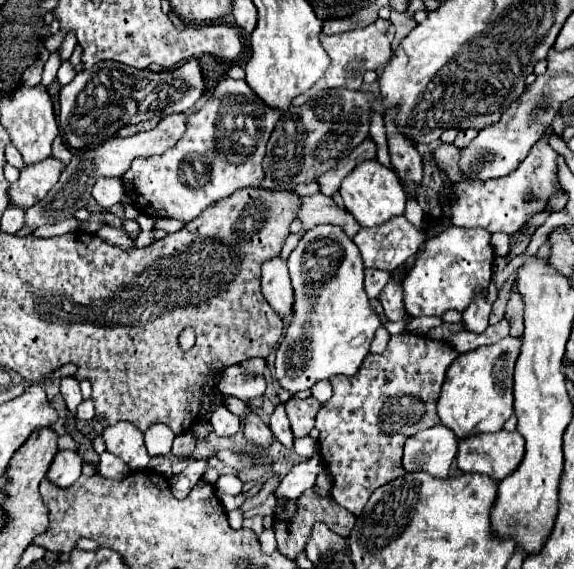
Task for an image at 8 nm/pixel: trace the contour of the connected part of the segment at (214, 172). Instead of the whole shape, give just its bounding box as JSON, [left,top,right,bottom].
[121,76,283,222]

